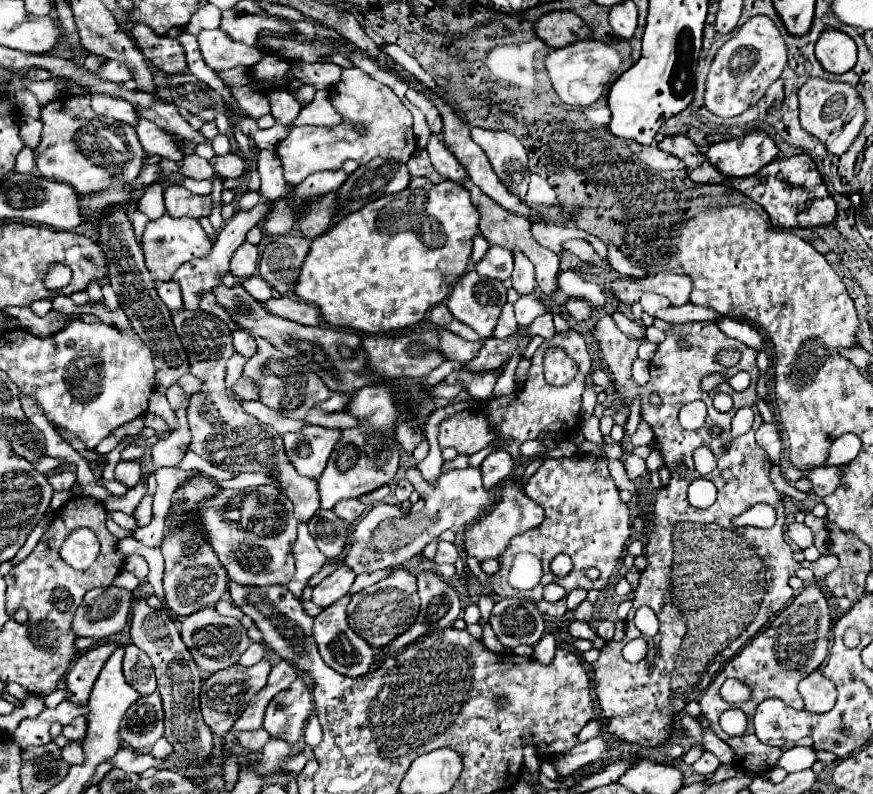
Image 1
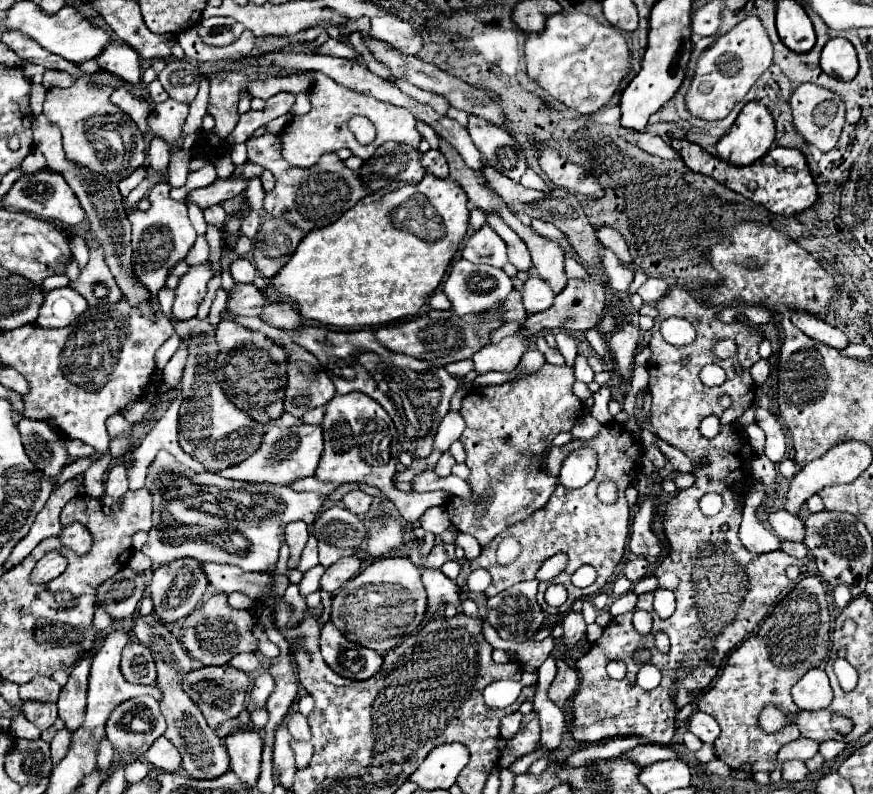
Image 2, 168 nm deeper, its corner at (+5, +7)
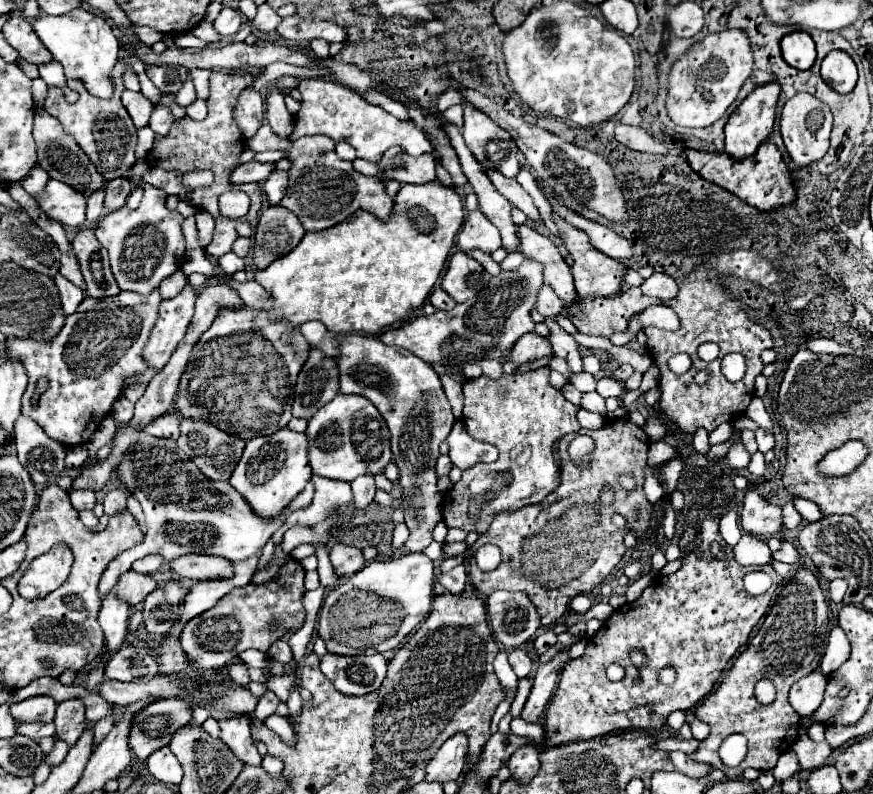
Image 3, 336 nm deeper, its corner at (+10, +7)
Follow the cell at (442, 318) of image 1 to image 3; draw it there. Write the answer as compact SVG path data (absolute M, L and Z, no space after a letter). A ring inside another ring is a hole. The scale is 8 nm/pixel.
M440 287L432 291L430 303L432 303L436 309L454 309L454 307L456 307L456 301L454 301L444 289L440 289Z

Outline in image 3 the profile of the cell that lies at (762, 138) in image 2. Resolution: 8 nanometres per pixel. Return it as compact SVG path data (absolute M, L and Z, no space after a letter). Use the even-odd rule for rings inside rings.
M776 81L766 83L756 87L740 105L738 109L730 115L724 133L726 133L726 153L734 155L736 159L744 159L744 157L752 157L756 153L756 149L768 139L768 135L772 133L772 125L774 125L774 113L776 113L776 103L778 103L778 95L780 95L780 85Z

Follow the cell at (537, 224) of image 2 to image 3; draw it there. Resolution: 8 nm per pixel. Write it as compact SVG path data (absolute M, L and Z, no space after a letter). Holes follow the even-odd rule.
M484 169L484 171L486 171L486 175L490 177L492 185L494 185L512 205L516 205L520 211L524 211L530 221L542 223L542 219L540 219L540 215L538 215L538 209L536 209L536 205L534 205L534 201L532 201L532 197L518 185L516 179L508 179L508 177L504 177L502 173L498 173L498 171L494 171L494 169Z

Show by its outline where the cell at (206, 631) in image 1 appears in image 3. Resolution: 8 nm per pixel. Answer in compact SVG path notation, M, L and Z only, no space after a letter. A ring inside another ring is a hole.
M276 547L270 563L264 569L260 569L246 587L234 589L232 593L222 597L222 601L218 601L214 609L186 623L186 629L180 637L182 649L186 651L190 661L206 669L220 669L226 665L226 661L234 659L238 653L246 649L258 649L262 653L268 653L274 641L284 637L288 631L298 631L304 625L304 593L306 589L302 565L288 553L284 553L282 547ZM272 621L278 623L276 631L268 629Z

